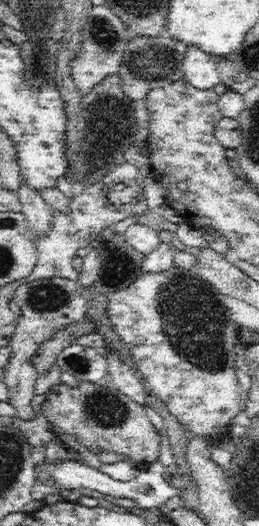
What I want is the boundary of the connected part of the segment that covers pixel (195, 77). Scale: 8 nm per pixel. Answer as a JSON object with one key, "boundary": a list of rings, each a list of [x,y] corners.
{"boundary":[[[197,46],[183,48],[182,68],[184,78],[197,89],[211,89],[219,83],[217,63],[210,53]]]}

